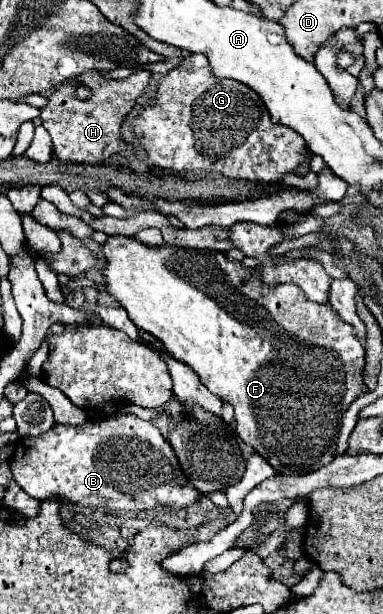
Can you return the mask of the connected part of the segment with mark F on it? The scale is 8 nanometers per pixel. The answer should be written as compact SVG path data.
M114 234L114 236L108 236L106 244L102 246L102 254L106 260L106 266L102 268L102 276L106 278L106 284L104 284L106 292L120 302L120 306L128 312L128 318L140 330L158 338L164 344L166 352L172 358L190 366L198 374L200 382L210 392L214 392L222 402L232 404L234 420L236 420L236 434L248 446L252 446L254 452L258 452L278 474L286 474L286 476L308 474L308 472L314 472L314 470L318 470L334 460L336 440L338 440L338 432L342 426L342 414L364 392L364 382L362 382L364 346L360 344L354 328L350 324L346 324L344 320L340 320L338 312L334 312L334 308L330 308L330 304L310 302L304 296L304 292L294 284L268 286L260 280L260 276L256 276L254 268L246 268L246 266L242 266L242 262L230 260L224 252L218 252L218 250L192 250L192 248L178 248L178 246L170 246L170 244L148 246L136 238Z

